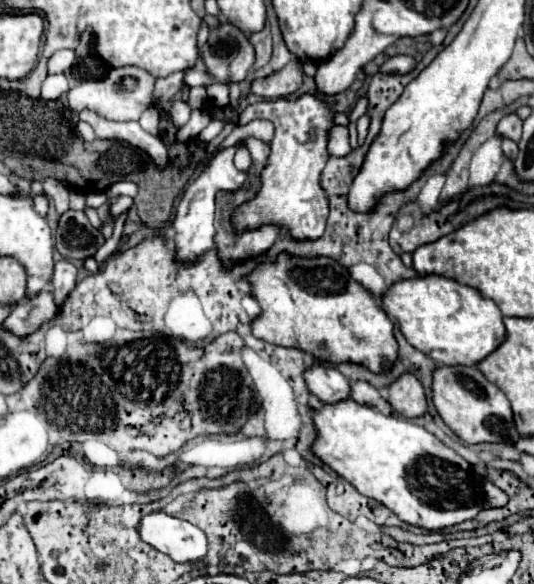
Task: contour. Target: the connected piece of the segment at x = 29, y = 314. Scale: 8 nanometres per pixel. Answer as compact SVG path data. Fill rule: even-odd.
M42 291L42 293L34 295L34 297L22 299L10 311L10 315L4 319L2 327L6 331L18 335L20 339L24 339L26 335L32 335L34 331L38 331L54 315L56 315L56 305L54 305L52 293Z

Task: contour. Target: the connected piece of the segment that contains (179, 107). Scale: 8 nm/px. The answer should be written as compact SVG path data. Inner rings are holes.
M177 100L172 105L171 119L173 124L178 128L182 128L190 119L191 108L187 102Z

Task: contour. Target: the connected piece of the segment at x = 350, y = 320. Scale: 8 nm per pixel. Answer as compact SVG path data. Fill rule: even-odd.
M280 255L276 263L260 263L256 271L248 275L254 285L252 295L262 307L262 315L252 323L252 333L272 345L296 347L310 353L320 363L366 363L370 371L384 371L398 359L398 341L394 337L394 323L380 307L380 301L366 291L358 281L354 281L346 267L328 257L300 259L290 255Z

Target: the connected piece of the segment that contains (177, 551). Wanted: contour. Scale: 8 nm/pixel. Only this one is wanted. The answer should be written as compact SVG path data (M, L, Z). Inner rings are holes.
M162 511L146 515L138 531L146 543L176 563L194 563L208 555L208 541L202 529Z

